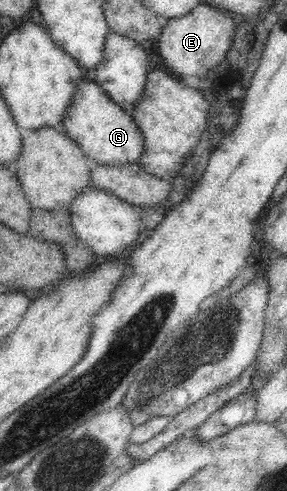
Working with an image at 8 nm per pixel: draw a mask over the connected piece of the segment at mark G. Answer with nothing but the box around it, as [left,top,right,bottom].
[61,82,145,165]

